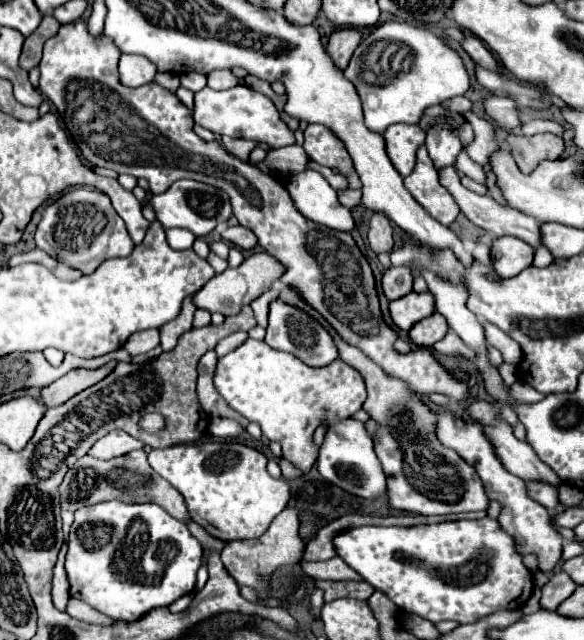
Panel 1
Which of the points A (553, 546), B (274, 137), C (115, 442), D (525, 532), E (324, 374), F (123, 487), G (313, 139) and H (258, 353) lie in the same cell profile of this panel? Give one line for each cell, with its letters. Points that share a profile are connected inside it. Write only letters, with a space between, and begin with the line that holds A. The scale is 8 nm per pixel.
A D
B
C
E H
F
G

